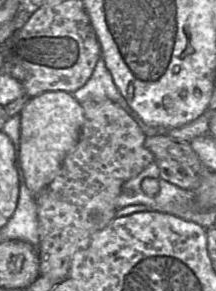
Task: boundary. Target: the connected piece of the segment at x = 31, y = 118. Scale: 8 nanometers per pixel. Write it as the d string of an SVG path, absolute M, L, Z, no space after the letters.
M57 90L29 98L20 115L21 166L26 185L36 196L53 180L64 158L75 147L84 122L84 111L72 93Z

